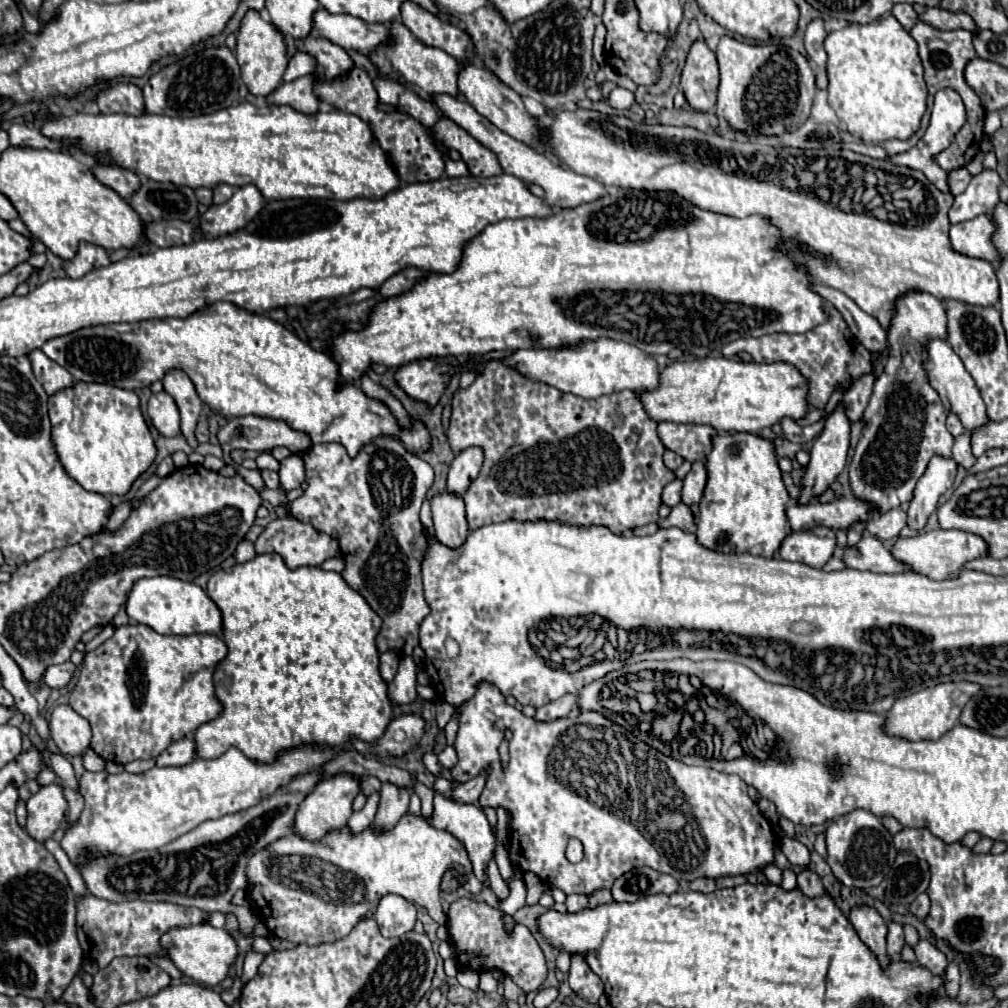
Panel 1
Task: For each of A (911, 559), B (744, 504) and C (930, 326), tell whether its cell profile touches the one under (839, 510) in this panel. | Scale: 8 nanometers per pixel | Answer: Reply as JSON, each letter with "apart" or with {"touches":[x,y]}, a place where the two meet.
{"A":"apart","B":{"touches":[787,516]},"C":{"touches":[865,502]}}

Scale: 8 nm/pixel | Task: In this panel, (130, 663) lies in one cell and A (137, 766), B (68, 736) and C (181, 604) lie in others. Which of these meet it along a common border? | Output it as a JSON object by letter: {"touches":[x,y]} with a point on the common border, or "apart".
{"A":{"touches":[138,759]},"B":{"touches":[85,719]},"C":{"touches":[174,633]}}

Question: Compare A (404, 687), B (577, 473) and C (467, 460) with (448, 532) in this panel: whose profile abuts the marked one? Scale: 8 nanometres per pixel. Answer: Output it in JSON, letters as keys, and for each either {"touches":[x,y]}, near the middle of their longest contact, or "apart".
{"A":"apart","B":{"touches":[465,513]},"C":{"touches":[454,493]}}

